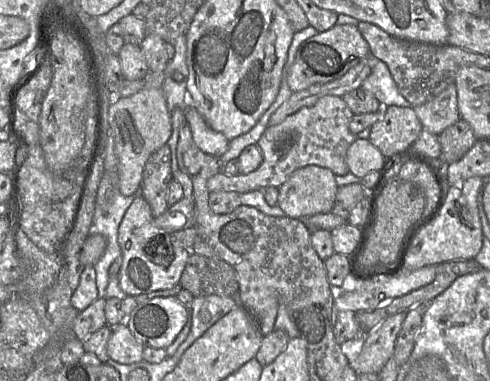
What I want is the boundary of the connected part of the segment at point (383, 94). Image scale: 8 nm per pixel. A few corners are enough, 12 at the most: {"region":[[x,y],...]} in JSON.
{"region":[[369,55],[361,88],[383,107],[410,107],[382,60]]}

